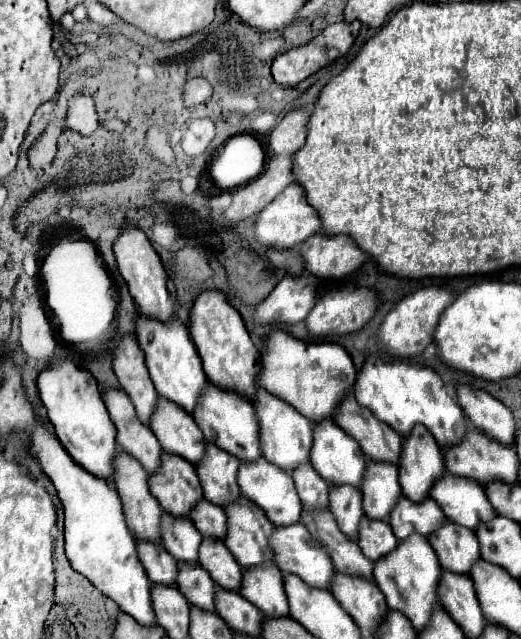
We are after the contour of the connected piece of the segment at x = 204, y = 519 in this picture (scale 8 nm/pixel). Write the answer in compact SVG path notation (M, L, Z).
M204 500L204 504L200 504L196 512L192 512L192 522L202 536L226 540L228 532L226 512L222 508L216 508L214 504L208 504L208 500Z

